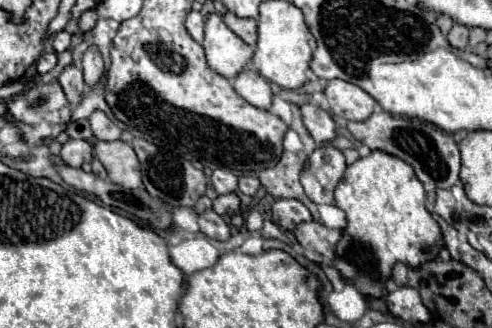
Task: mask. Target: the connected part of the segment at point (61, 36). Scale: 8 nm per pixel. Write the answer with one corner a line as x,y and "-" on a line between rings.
66,30
54,34
54,40
52,40
52,48
54,48
54,52
60,54
60,52
68,50
68,48
70,48
70,40
72,40
72,36
70,36

